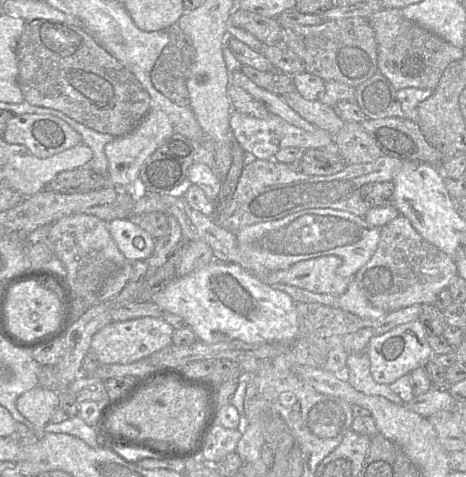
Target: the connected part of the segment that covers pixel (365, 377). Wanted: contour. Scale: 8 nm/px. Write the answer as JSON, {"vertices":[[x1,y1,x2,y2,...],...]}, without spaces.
{"vertices":[[366,351,350,354,346,360,348,379,346,380,357,391,368,396,382,396,390,402,402,405,404,401,386,384,375,382,370,372,370,360]]}

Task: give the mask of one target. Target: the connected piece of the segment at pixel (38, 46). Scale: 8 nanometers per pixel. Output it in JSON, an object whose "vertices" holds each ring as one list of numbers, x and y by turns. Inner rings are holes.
{"vertices":[[44,19,25,24,16,46,17,82,24,100,58,110,115,138,132,132,150,110,150,95,136,77,83,29]]}

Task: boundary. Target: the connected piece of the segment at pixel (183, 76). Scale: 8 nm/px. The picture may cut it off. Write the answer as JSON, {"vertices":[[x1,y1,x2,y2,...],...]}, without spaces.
{"vertices":[[177,23,167,30,169,43,151,70,151,81,153,86,172,102,180,106,190,106,187,79,195,59,195,49,191,39]]}

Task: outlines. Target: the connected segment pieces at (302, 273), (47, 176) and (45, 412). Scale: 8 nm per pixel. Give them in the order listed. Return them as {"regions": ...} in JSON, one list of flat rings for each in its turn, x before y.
{"regions":[[[322,256,293,264,285,270,270,272,267,284,287,284,318,294,342,295,351,280,337,274,341,259]],[[84,143,48,158,38,158,31,153,12,156,1,168,3,180,24,198,42,190,57,174,86,166,93,158,93,151]],[[40,386,23,393,16,401,18,412,35,426,35,435,42,438,53,412,59,407,59,392]]]}

